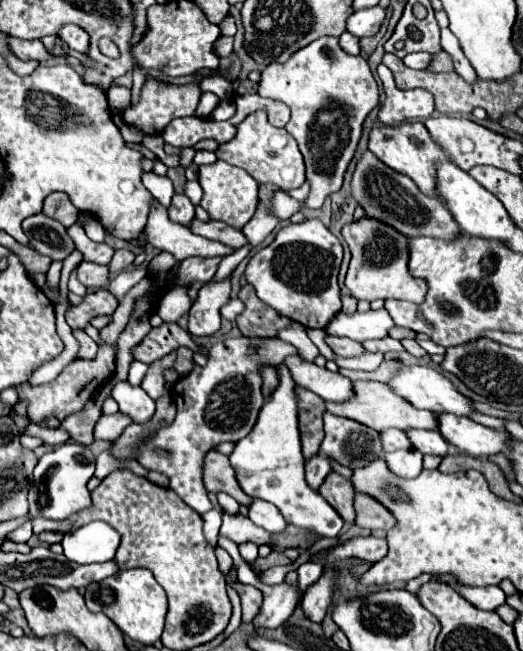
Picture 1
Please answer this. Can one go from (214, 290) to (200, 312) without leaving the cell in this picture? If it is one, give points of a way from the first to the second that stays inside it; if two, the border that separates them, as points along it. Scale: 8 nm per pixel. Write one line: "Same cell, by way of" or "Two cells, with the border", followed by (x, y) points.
Same cell, by way of (205, 299)

